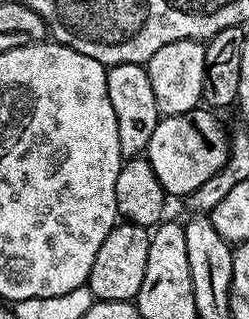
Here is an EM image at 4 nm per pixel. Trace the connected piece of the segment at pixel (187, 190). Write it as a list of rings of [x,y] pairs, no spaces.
[[[200,106],[185,114],[163,116],[157,130],[153,130],[145,159],[151,164],[153,173],[168,197],[187,197],[193,190],[197,190],[197,186],[209,182],[209,178],[213,178],[221,166],[225,166],[229,132],[223,129],[222,122],[215,116],[218,115],[214,111]]]

